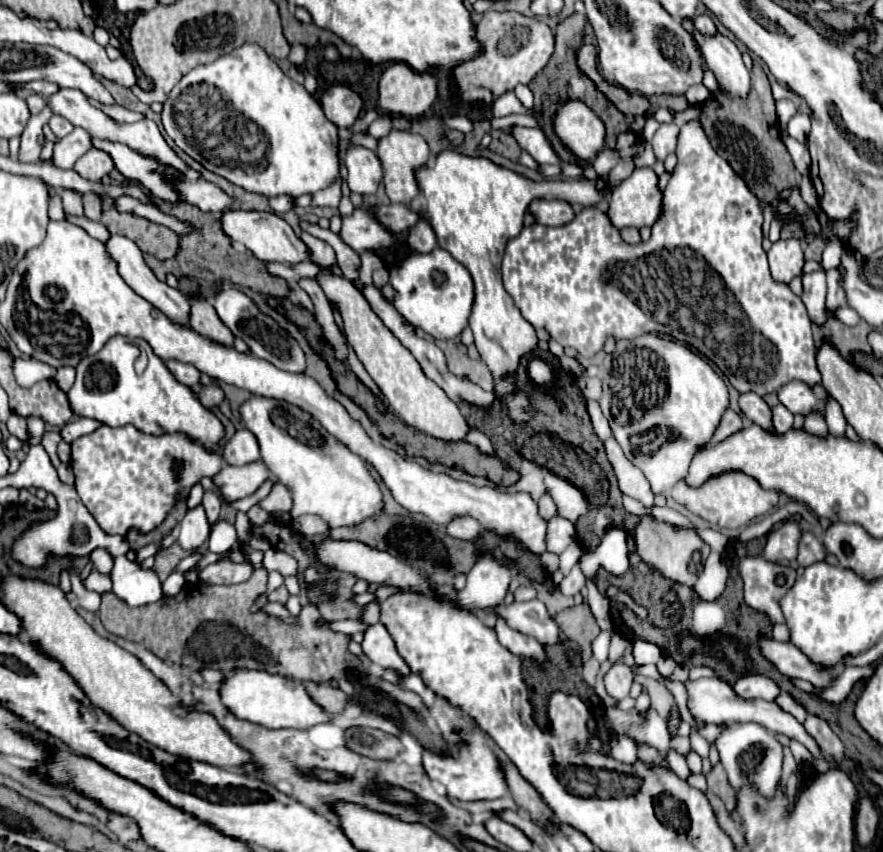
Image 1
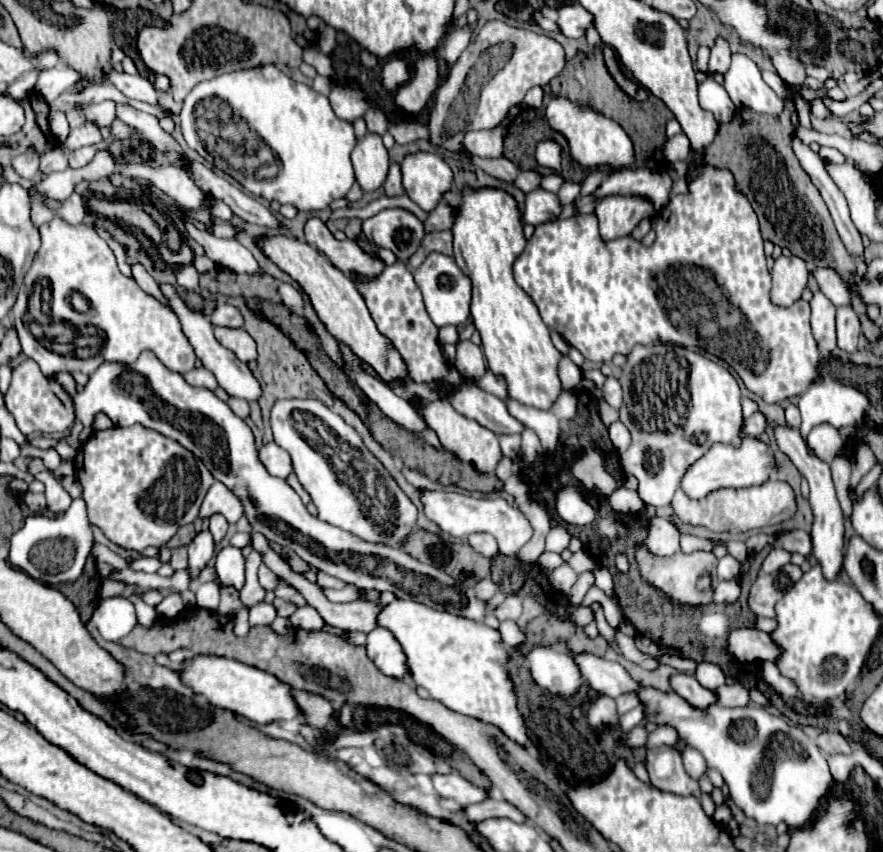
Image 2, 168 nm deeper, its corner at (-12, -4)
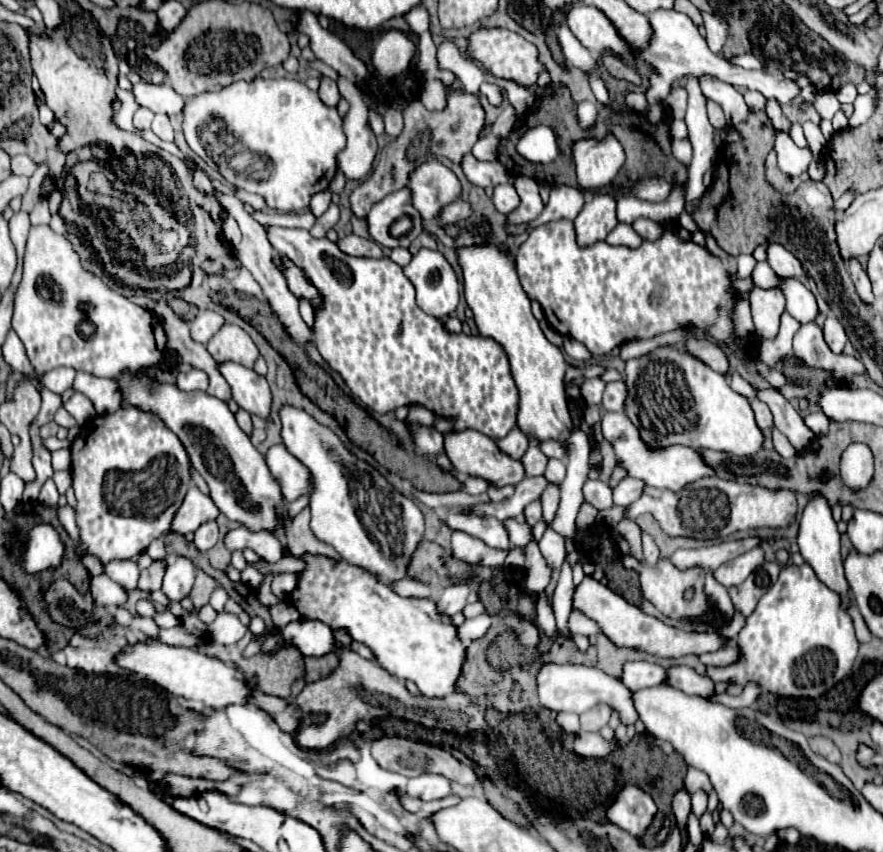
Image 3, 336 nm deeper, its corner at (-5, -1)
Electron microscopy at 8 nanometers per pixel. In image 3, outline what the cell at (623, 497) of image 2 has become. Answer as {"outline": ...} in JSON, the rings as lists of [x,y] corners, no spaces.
{"outline":[[[587,479],[583,485],[583,497],[587,503],[591,503],[597,509],[609,509],[613,505],[611,501],[611,487],[603,481]]]}

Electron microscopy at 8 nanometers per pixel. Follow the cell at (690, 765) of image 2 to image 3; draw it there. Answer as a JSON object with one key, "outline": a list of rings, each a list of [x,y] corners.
{"outline":[[[689,767],[687,775],[685,775],[685,789],[687,789],[689,793],[695,793],[695,791],[705,791],[705,793],[709,793],[709,791],[713,789],[713,785],[711,785],[709,777],[707,777],[703,771]]]}

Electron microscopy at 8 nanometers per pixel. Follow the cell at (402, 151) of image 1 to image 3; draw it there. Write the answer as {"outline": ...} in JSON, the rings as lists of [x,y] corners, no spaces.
{"outline":[[[437,159],[417,167],[411,173],[409,187],[413,191],[413,205],[423,219],[437,219],[443,205],[461,197],[459,179]]]}

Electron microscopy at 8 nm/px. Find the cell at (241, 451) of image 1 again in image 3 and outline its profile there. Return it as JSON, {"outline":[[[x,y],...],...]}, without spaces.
{"outline":[[[283,445],[269,449],[265,457],[271,475],[279,481],[285,501],[295,501],[299,495],[311,493],[311,473],[309,469],[293,457]]]}

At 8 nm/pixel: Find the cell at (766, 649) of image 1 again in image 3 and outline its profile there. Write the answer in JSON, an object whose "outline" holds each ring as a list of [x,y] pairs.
{"outline":[[[585,577],[579,585],[575,585],[573,609],[581,611],[585,617],[593,619],[599,625],[599,629],[603,631],[603,635],[615,647],[639,649],[639,651],[651,653],[655,657],[673,657],[673,659],[677,659],[677,657],[683,657],[683,655],[689,655],[689,653],[701,655],[701,653],[717,651],[725,643],[725,637],[721,637],[717,633],[683,631],[683,629],[677,629],[673,625],[665,625],[657,617],[651,617],[645,611],[641,611],[637,605],[627,603],[621,595],[617,595],[609,587],[601,585],[593,577]]]}

